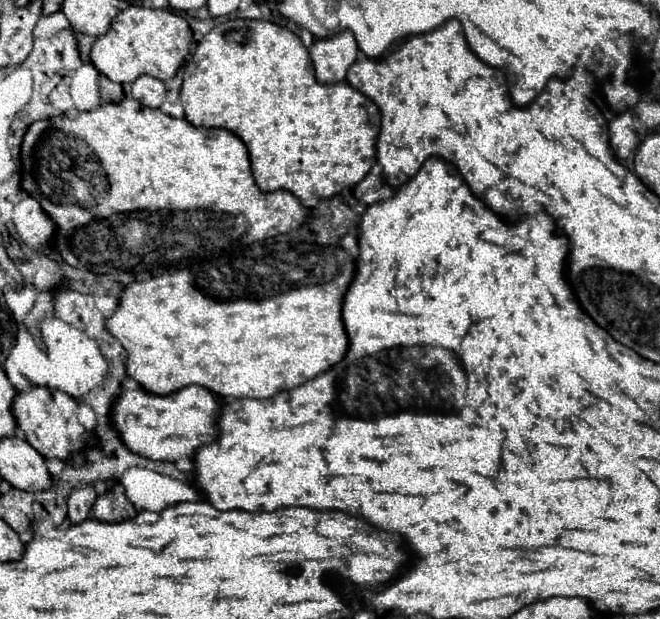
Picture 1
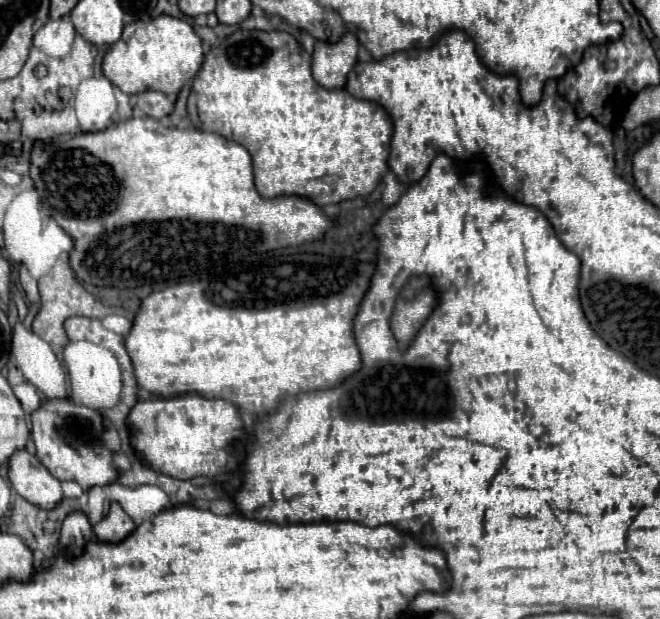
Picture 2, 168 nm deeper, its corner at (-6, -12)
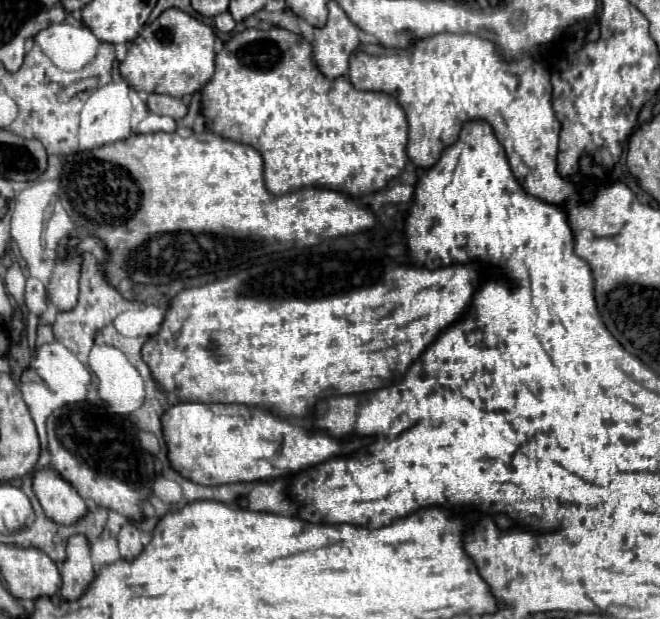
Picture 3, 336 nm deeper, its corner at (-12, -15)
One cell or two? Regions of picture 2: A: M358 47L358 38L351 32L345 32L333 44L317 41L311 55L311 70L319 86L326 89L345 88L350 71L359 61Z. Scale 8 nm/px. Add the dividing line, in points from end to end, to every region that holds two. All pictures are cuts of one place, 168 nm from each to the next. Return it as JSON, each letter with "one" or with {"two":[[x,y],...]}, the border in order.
{"A":"one"}

